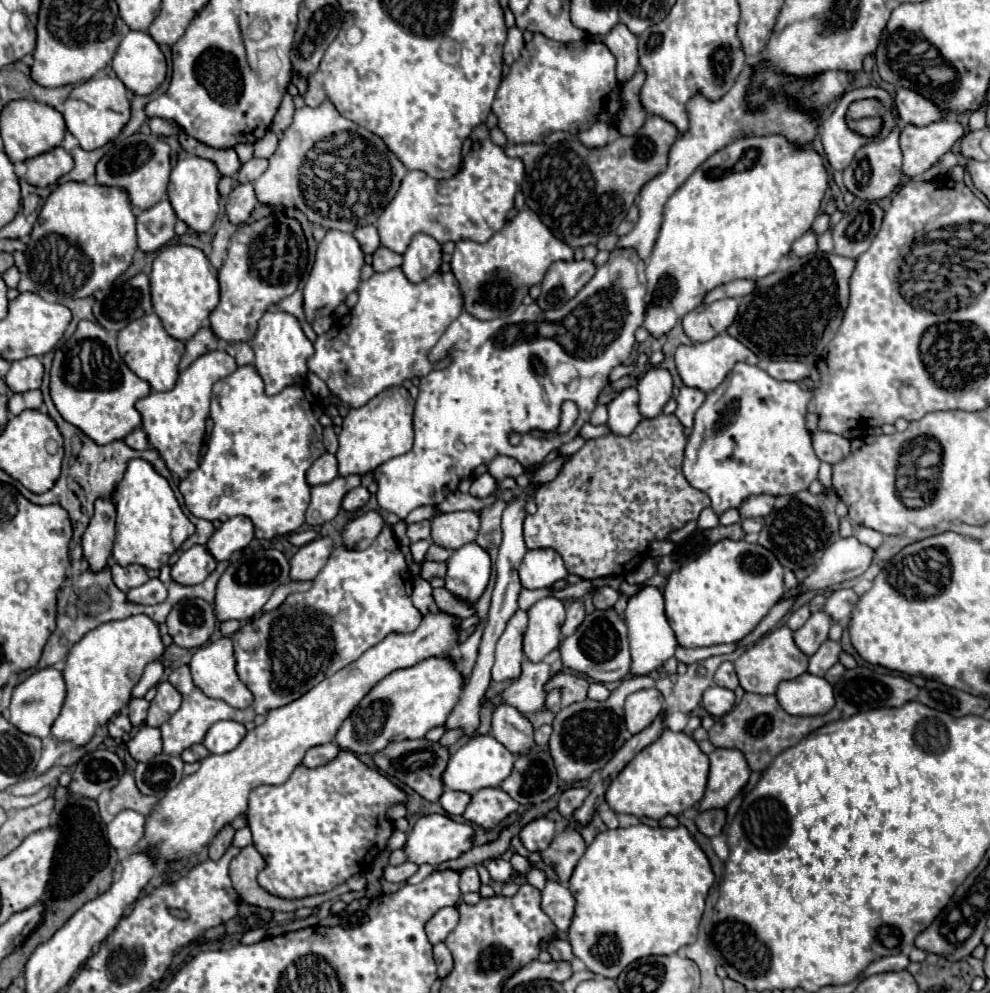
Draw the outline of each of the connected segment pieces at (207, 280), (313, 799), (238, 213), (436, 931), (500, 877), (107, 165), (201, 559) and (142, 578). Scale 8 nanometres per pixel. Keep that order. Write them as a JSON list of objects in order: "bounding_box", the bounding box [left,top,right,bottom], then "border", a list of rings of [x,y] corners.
[{"bounding_box":[150,244,220,340],"border":[[[186,244],[166,246],[158,252],[150,272],[150,288],[154,312],[160,316],[166,332],[178,340],[192,338],[206,324],[210,312],[218,304],[220,290],[216,272],[206,254],[200,248]]]},{"bounding_box":[246,750,406,900],"border":[[[340,750],[332,764],[320,768],[304,768],[304,764],[298,764],[282,786],[254,788],[246,812],[248,828],[252,830],[256,850],[268,862],[268,866],[258,874],[258,884],[274,896],[294,900],[328,892],[350,876],[366,872],[372,858],[386,848],[386,840],[394,832],[386,810],[396,802],[406,802],[406,794],[378,770],[362,764],[348,750]]]},{"bounding_box":[226,184,256,224],"border":[[[236,184],[234,190],[228,194],[226,202],[226,214],[232,224],[244,224],[250,216],[250,212],[256,206],[256,194],[252,184]]]},{"bounding_box":[426,906,458,944],"border":[[[454,906],[442,908],[442,910],[436,912],[436,914],[432,916],[432,920],[426,924],[428,940],[430,940],[432,944],[444,942],[446,936],[454,930],[456,924],[458,924],[458,910],[456,910]]]},{"bounding_box":[486,858,512,882],"border":[[[498,858],[498,860],[488,860],[488,862],[486,862],[486,868],[488,868],[492,880],[496,880],[496,882],[510,882],[510,876],[512,876],[512,866],[510,866],[510,862],[506,862],[506,860],[502,860],[502,858]]]},{"bounding_box":[96,132,170,210],"border":[[[140,132],[122,142],[116,142],[114,148],[96,166],[98,184],[124,188],[130,194],[132,206],[140,210],[152,208],[166,196],[168,176],[170,176],[170,146],[158,136],[152,134],[144,136]]]},{"bounding_box":[172,544,216,586],"border":[[[196,544],[188,548],[186,552],[182,552],[178,562],[172,566],[172,580],[186,584],[186,586],[200,584],[208,578],[208,574],[214,568],[216,568],[214,556],[208,552],[206,546]]]},{"bounding_box":[112,564,148,592],"border":[[[114,564],[112,566],[112,578],[114,578],[114,584],[122,592],[128,592],[128,590],[144,584],[148,580],[148,574],[146,574],[146,568],[144,566],[138,566],[138,564],[130,564],[126,568]]]}]

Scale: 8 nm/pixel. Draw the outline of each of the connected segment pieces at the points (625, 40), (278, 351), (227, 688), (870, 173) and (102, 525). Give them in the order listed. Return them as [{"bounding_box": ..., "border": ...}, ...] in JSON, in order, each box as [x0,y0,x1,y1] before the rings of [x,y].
[{"bounding_box":[594,24,640,84],"border":[[[618,24],[608,34],[596,36],[594,40],[602,40],[610,48],[610,52],[616,56],[618,82],[620,84],[628,82],[634,76],[634,72],[640,68],[638,66],[638,36],[634,36],[624,24]]]},{"bounding_box":[252,310,314,396],"border":[[[268,310],[258,322],[258,330],[252,338],[252,348],[256,354],[254,366],[266,384],[266,394],[270,394],[270,396],[278,394],[286,386],[302,384],[306,380],[306,374],[308,374],[306,360],[314,354],[314,346],[306,338],[298,320],[292,314],[280,312],[280,310],[278,312]]]},{"bounding_box":[188,638,252,708],"border":[[[220,638],[216,642],[210,642],[210,644],[198,648],[188,666],[190,666],[190,674],[192,674],[194,684],[208,698],[220,698],[234,708],[246,708],[252,702],[250,690],[240,682],[240,678],[236,674],[236,660],[234,660],[234,648],[232,648],[230,638]]]},{"bounding_box":[844,126,902,202],"border":[[[894,126],[886,138],[874,140],[870,144],[862,146],[854,154],[854,160],[844,170],[844,186],[854,196],[858,196],[862,200],[870,200],[870,202],[872,200],[880,200],[880,198],[886,198],[890,192],[894,192],[894,188],[900,184],[900,176],[902,176],[902,154],[900,154],[898,136],[900,136],[900,126]]]},{"bounding_box":[82,498,116,572],"border":[[[110,498],[96,500],[94,516],[82,536],[84,558],[88,560],[88,564],[94,572],[102,570],[108,562],[108,556],[112,554],[114,518],[116,518],[116,508],[114,508],[112,500]]]}]

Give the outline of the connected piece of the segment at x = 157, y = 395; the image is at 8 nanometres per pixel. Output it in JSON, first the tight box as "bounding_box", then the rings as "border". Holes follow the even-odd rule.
{"bounding_box":[136,350,236,478],"border":[[[214,350],[204,356],[200,356],[196,362],[192,362],[178,378],[176,386],[168,392],[150,392],[146,398],[136,402],[138,412],[142,414],[142,428],[148,434],[150,446],[158,450],[168,464],[168,468],[178,474],[180,478],[186,478],[192,470],[198,468],[200,450],[204,444],[206,434],[206,420],[210,416],[210,396],[212,386],[222,380],[224,376],[232,374],[236,370],[236,360],[226,354],[224,350]],[[190,408],[192,416],[188,420],[180,418],[180,410]]]}

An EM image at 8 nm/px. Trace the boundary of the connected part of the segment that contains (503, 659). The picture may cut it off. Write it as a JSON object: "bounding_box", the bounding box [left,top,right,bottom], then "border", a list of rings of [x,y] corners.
{"bounding_box":[492,610,528,682],"border":[[[518,610],[504,634],[500,636],[496,644],[496,662],[492,668],[492,680],[494,682],[510,682],[520,676],[520,666],[522,666],[522,636],[528,624],[528,614],[524,610]]]}

